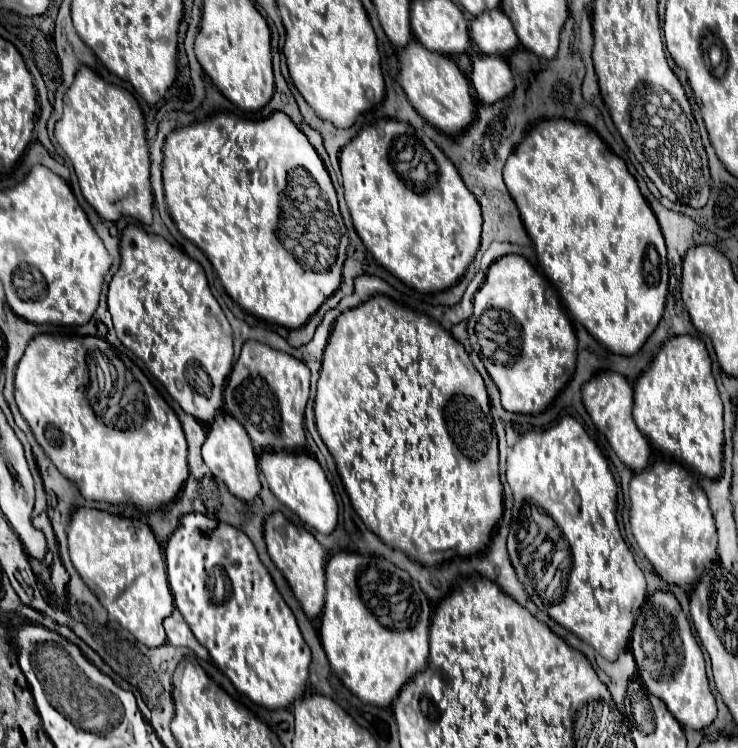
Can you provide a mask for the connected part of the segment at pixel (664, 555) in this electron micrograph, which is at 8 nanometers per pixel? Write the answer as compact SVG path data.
M656 461L632 477L630 527L638 547L666 583L688 589L700 579L702 571L718 559L716 527L706 493L680 463Z

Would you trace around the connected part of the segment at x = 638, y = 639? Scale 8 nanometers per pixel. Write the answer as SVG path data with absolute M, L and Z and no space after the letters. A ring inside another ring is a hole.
M656 591L648 597L632 631L630 645L646 689L666 703L682 727L704 729L716 719L716 701L708 687L704 655L678 599L672 593Z

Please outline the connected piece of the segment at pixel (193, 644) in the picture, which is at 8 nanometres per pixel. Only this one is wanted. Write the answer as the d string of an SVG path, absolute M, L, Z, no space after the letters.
M174 609L174 613L164 621L164 629L168 635L168 643L172 643L174 647L188 647L192 649L200 659L210 659L208 651L196 641L196 637L192 635L190 627L186 625L186 621L182 619L180 611Z

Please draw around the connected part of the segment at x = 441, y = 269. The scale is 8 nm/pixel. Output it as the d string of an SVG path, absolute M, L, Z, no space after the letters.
M382 119L376 125L362 127L340 151L340 167L354 229L372 257L386 271L420 293L436 293L460 281L480 247L482 215L478 201L462 183L458 169L434 141L424 143L410 123Z

